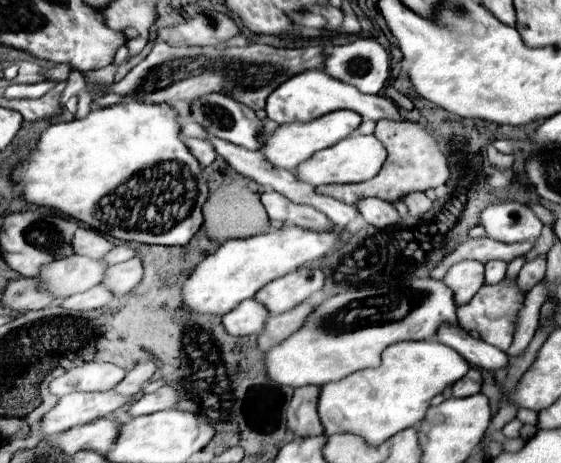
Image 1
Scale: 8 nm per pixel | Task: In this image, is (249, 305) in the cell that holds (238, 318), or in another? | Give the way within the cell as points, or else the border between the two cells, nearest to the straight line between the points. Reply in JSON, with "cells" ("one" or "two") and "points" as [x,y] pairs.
{"cells":"one","points":[[244,312]]}

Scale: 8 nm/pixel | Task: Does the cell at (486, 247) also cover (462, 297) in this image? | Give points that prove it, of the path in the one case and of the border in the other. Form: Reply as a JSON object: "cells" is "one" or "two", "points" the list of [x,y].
{"cells":"two","points":[[443,280],[445,278],[445,275],[448,273],[448,270],[458,262],[463,262],[466,260],[475,260],[478,262],[483,262],[485,265]]}

